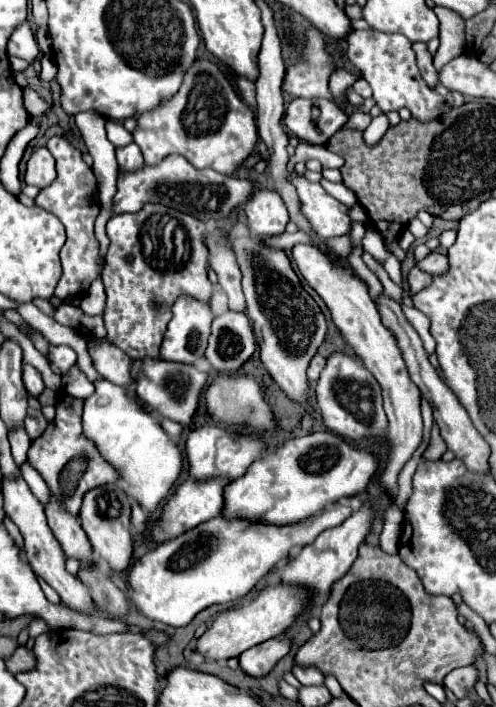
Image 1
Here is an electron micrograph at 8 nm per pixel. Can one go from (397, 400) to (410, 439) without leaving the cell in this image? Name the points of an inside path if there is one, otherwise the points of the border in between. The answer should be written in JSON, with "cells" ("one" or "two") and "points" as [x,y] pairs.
{"cells":"one","points":[[409,419]]}

